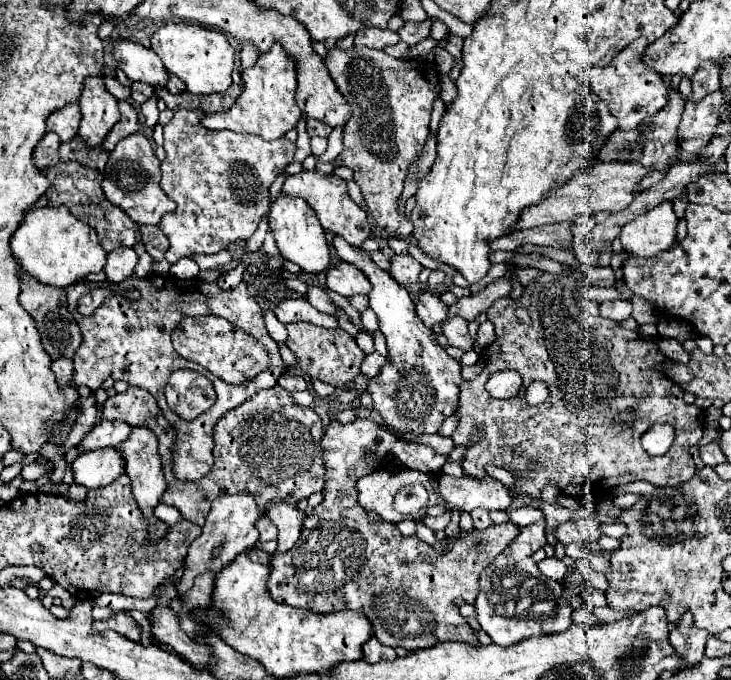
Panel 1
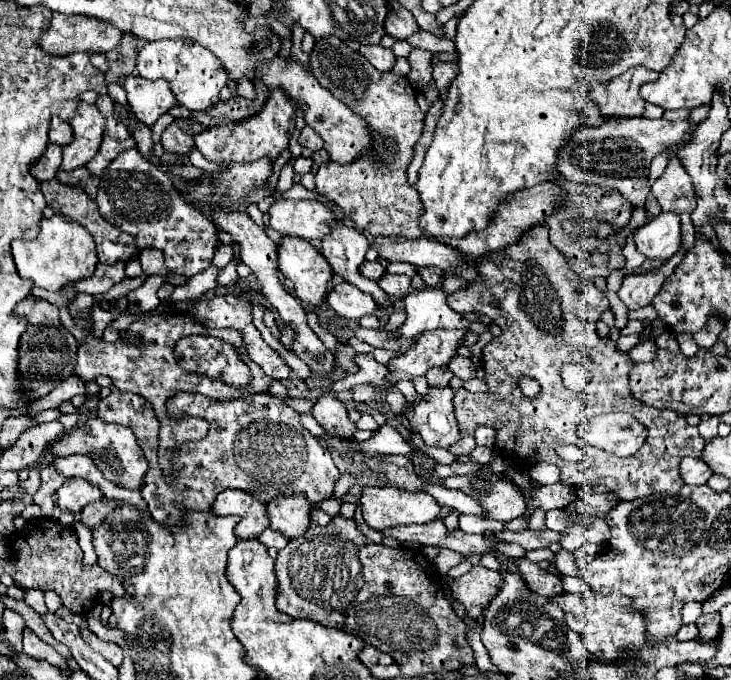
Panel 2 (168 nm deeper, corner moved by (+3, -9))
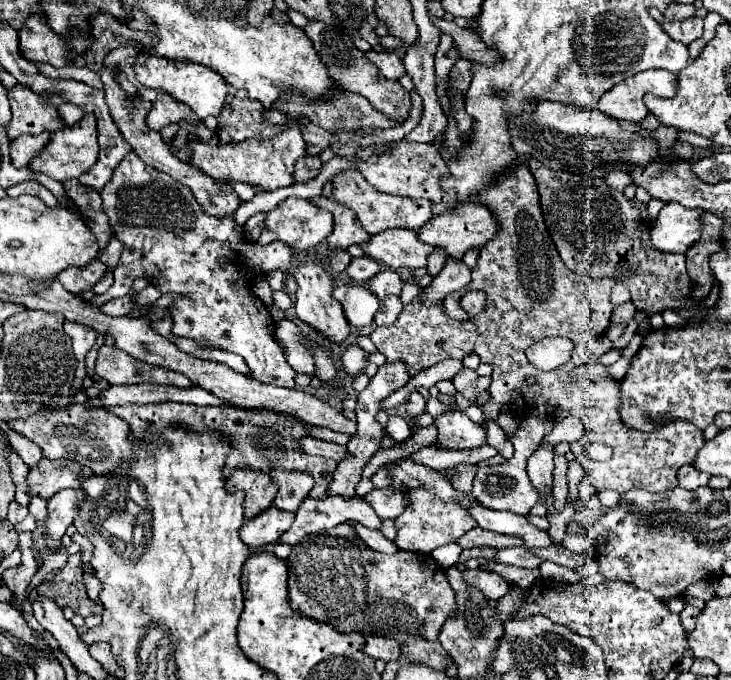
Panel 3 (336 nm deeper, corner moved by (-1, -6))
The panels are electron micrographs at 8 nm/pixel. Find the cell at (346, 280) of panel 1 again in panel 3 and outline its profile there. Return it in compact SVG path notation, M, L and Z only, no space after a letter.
M360 284L352 286L338 286L334 288L332 296L342 304L344 316L352 326L368 326L378 310L378 300L368 292L368 288Z

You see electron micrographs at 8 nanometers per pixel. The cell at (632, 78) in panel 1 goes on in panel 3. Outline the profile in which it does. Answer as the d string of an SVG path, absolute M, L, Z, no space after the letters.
M644 70L608 90L598 110L620 120L640 122L648 114L644 96L652 92L658 98L674 98L678 90L678 76L666 70Z

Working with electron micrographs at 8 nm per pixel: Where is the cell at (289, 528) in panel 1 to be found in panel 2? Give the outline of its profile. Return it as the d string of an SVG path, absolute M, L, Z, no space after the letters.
M302 495L276 497L268 505L270 527L280 531L288 541L302 537L310 527L310 503Z

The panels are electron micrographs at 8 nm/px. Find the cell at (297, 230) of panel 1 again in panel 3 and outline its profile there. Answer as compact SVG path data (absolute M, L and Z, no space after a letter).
M312 254L304 256L300 260L300 264L296 266L294 278L298 282L298 292L296 292L296 316L312 326L314 330L318 330L324 338L328 338L334 344L342 344L348 336L350 336L350 324L342 314L340 302L336 302L332 298L332 276L328 272L328 268L324 268L322 262L318 262Z

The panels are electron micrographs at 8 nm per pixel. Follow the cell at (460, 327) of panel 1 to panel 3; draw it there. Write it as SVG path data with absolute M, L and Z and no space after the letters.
M464 368L462 372L458 372L458 376L452 380L454 386L456 386L456 390L464 398L468 398L472 404L476 404L476 400L480 396L480 392L476 390L476 380L478 380L478 374L474 370L468 370L468 368Z

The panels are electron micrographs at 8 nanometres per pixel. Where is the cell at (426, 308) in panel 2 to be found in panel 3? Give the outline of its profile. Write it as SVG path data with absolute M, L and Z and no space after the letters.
M448 260L442 272L434 276L432 286L420 292L418 300L422 300L422 304L440 304L444 296L464 288L468 282L470 282L470 268L462 260Z

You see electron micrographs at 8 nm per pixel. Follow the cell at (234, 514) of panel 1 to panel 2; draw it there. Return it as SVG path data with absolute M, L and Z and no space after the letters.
M236 489L222 491L210 509L214 515L220 515L220 517L222 515L240 517L240 523L234 529L238 541L256 539L266 527L270 527L268 515L266 515L266 505L264 503L260 505L260 501L254 499L252 495L248 495L246 491L236 491Z

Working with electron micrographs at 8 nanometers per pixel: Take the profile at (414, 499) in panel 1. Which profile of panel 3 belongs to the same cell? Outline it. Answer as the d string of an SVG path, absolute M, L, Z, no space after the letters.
M380 488L380 490L372 490L368 492L368 496L364 496L364 500L372 506L372 510L378 514L378 518L396 518L406 504L406 496L396 490L396 488Z

